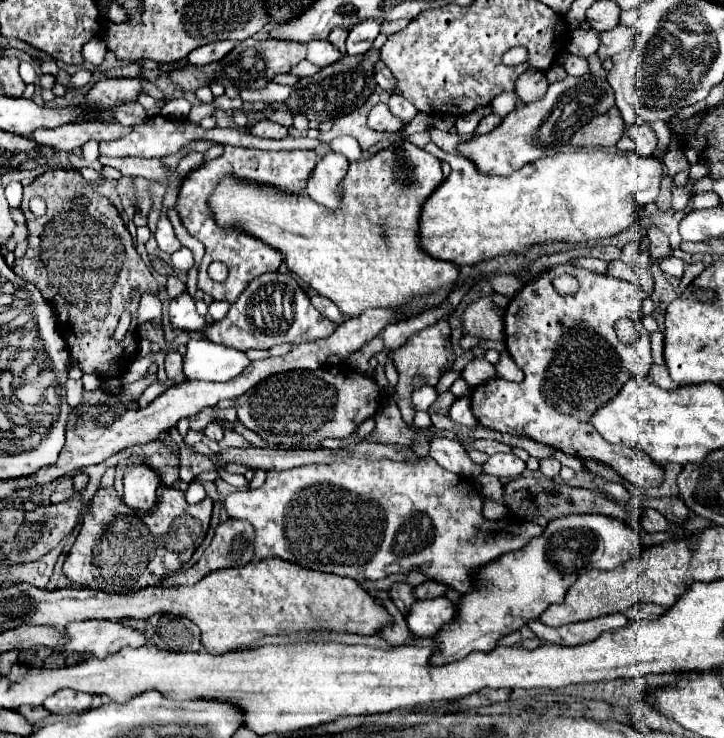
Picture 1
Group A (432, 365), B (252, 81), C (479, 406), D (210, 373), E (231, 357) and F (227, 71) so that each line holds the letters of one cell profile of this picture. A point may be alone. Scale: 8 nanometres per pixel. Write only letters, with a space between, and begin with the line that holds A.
A
B F
C
D E

